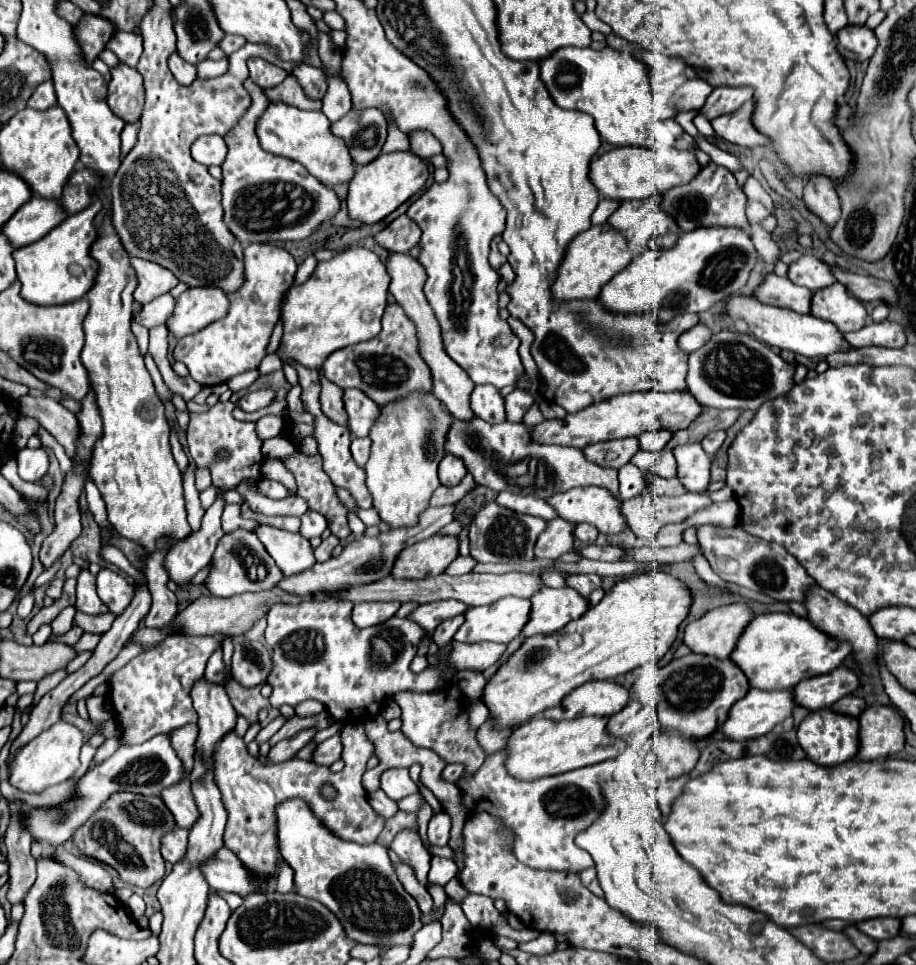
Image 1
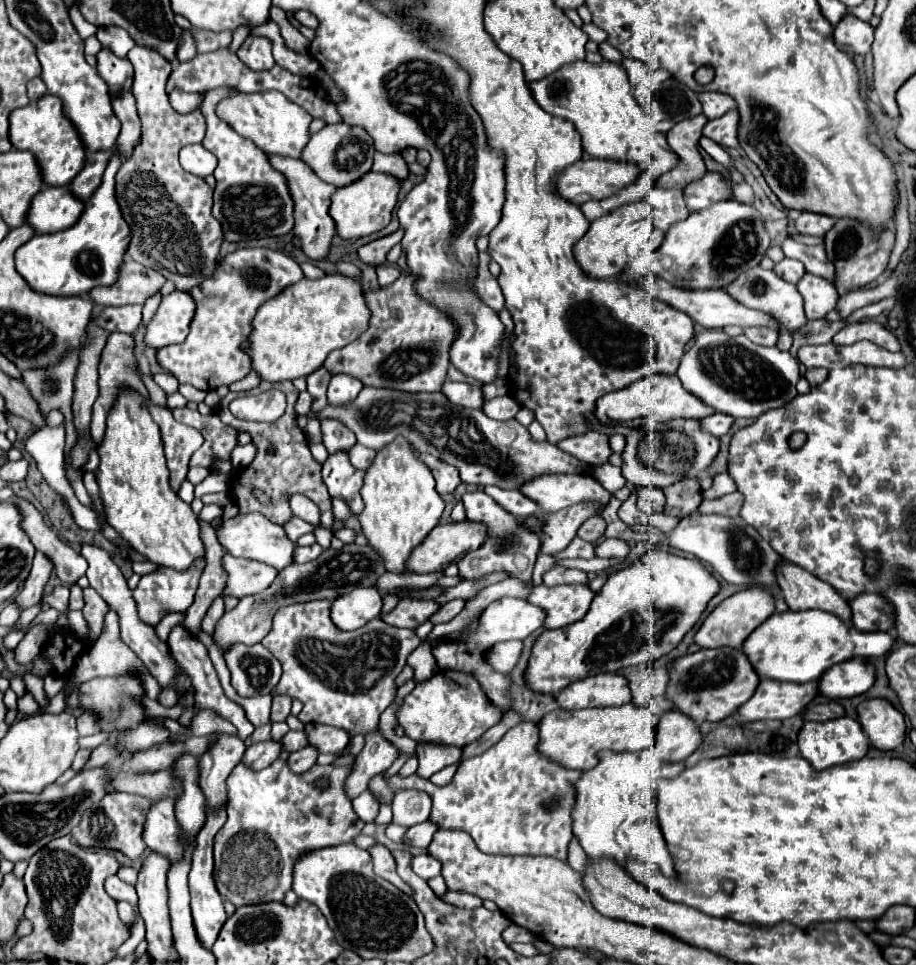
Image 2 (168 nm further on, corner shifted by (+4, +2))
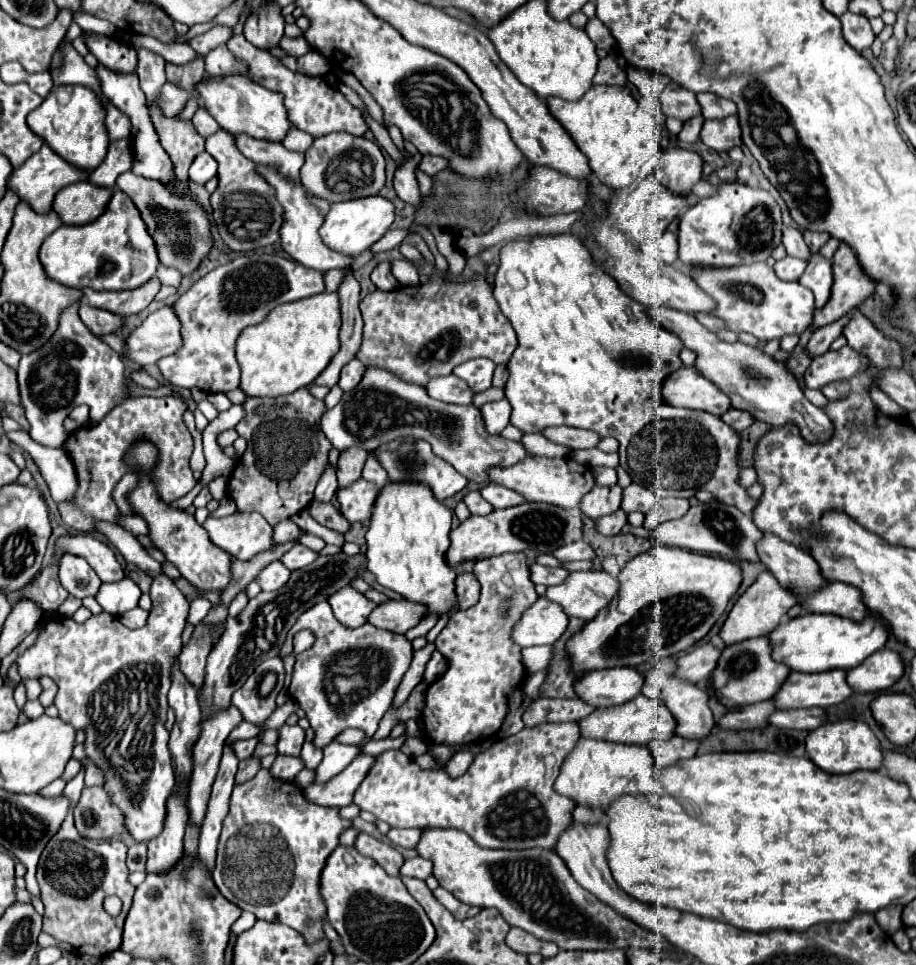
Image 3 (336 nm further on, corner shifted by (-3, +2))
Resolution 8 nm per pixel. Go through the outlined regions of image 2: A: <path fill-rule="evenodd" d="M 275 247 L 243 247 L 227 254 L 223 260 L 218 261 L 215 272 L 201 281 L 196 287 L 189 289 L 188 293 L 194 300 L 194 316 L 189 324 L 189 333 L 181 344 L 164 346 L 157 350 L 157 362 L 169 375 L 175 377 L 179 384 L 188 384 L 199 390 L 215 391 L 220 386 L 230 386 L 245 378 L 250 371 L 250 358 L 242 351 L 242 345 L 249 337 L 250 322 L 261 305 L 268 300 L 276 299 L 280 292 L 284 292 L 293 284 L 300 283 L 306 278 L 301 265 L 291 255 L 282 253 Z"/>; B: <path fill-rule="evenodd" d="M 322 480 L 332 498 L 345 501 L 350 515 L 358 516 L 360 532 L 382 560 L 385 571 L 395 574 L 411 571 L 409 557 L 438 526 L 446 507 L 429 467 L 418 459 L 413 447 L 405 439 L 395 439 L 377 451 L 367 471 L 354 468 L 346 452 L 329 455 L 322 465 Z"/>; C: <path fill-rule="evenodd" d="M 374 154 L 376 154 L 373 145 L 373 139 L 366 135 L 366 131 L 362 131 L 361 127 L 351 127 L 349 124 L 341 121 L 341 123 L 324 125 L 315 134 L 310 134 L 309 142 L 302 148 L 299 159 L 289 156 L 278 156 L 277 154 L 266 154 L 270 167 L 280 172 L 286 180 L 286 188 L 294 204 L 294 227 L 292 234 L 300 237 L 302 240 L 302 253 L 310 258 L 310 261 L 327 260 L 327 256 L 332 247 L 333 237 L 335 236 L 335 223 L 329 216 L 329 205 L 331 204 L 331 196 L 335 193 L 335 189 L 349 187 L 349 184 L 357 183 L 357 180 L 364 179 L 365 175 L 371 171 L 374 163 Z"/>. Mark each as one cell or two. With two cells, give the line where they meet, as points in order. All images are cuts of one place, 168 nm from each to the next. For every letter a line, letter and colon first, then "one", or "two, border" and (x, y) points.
A: one
B: two, border (366, 471), (359, 491), (363, 506), (358, 515)
C: two, border (298, 159), (323, 182), (336, 188)

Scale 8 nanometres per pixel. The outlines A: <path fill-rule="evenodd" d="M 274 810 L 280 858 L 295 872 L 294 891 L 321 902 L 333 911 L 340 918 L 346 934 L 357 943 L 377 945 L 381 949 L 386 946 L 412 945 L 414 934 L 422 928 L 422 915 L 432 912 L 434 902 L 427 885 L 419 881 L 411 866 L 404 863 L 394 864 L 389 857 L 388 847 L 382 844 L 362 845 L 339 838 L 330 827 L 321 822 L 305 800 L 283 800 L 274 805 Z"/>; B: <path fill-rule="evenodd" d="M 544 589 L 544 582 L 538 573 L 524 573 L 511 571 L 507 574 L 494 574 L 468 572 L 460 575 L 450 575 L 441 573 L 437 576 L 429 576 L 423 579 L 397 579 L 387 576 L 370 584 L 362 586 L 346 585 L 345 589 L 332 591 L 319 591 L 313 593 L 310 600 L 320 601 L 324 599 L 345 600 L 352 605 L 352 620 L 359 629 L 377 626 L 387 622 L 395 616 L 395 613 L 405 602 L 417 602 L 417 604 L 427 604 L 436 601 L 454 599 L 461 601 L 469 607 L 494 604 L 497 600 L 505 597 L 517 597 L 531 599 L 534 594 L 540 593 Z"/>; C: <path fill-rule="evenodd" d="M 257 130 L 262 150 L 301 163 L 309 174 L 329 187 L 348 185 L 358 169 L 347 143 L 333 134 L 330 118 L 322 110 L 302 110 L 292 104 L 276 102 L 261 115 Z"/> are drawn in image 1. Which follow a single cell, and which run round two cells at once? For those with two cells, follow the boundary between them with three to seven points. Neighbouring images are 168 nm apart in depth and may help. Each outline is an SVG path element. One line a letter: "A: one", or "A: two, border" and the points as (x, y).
A: two, border (394, 864), (393, 867), (400, 883), (416, 902), (422, 914)
B: two, border (402, 602), (396, 600), (374, 600), (361, 601), (354, 605)
C: one

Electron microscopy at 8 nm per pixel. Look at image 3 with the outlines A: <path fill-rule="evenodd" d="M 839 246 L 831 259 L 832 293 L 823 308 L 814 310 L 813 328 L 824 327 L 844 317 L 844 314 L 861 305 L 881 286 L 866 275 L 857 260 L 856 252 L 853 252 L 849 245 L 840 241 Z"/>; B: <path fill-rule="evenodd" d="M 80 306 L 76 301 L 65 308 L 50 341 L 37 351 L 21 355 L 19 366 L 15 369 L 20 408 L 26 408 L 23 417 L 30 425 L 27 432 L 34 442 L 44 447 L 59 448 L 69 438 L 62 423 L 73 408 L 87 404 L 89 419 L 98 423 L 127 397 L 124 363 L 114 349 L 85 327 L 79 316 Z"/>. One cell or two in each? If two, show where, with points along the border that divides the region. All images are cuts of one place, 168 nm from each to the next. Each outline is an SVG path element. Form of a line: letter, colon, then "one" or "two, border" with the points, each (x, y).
A: one
B: one

